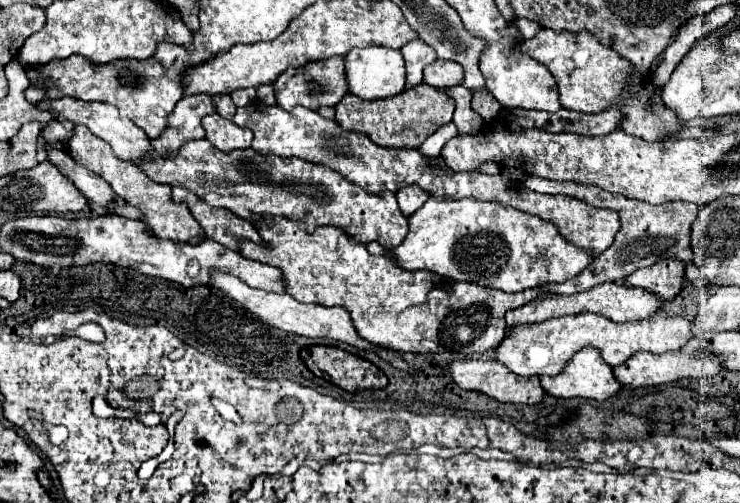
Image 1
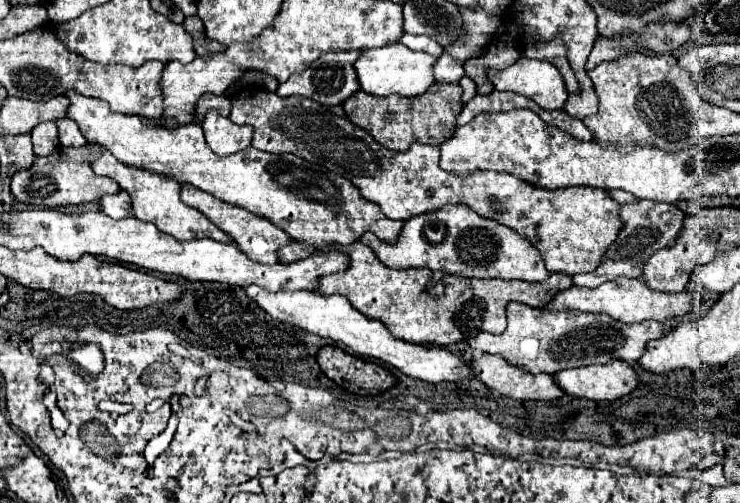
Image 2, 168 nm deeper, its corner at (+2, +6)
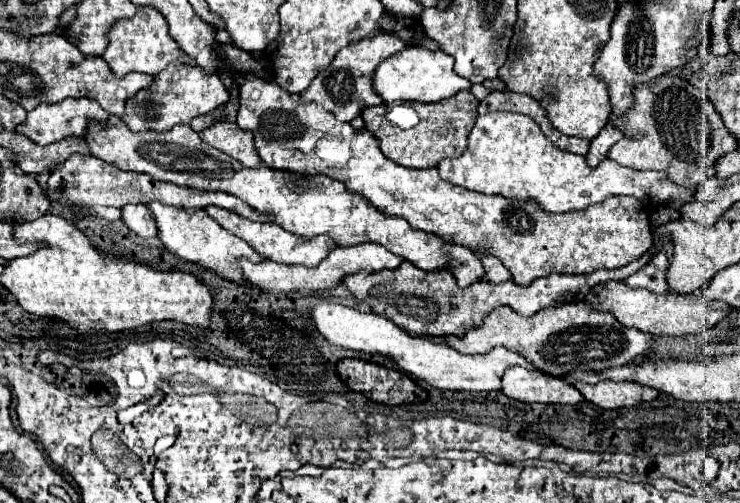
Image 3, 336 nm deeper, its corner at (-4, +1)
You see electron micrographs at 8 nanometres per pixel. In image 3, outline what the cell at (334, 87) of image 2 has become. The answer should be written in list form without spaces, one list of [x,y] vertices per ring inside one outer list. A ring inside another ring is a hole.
[[[380,34],[378,38],[366,38],[362,42],[352,42],[350,46],[342,48],[332,64],[326,70],[320,70],[320,74],[314,78],[314,82],[300,92],[300,98],[304,102],[318,102],[326,110],[330,110],[338,120],[350,122],[356,118],[364,108],[382,104],[378,100],[378,94],[374,94],[374,88],[370,86],[370,78],[374,72],[374,66],[382,60],[386,60],[390,54],[396,54],[404,50],[408,44],[398,38],[396,34]]]

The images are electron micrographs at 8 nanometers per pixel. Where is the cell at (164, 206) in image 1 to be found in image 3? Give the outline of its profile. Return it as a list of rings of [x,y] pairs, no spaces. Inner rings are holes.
[[[150,202],[148,208],[154,214],[156,228],[158,228],[158,238],[164,244],[164,248],[168,248],[170,252],[174,252],[176,256],[180,256],[180,258],[184,258],[188,262],[200,264],[200,266],[204,266],[208,270],[214,270],[216,274],[220,274],[226,280],[246,284],[246,280],[242,278],[242,272],[238,272],[238,258],[240,256],[248,258],[250,262],[262,262],[264,260],[242,238],[234,236],[232,232],[226,232],[204,210],[188,210],[188,208],[164,206],[160,202]]]

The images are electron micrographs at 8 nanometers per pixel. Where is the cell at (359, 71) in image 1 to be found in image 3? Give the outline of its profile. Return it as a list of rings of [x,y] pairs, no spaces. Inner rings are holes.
[[[408,46],[406,50],[388,56],[376,66],[372,76],[372,86],[384,104],[390,104],[396,100],[398,102],[410,102],[410,100],[440,102],[454,96],[458,90],[470,88],[470,82],[466,82],[466,78],[458,76],[452,70],[452,58],[442,50],[430,52],[418,46]]]

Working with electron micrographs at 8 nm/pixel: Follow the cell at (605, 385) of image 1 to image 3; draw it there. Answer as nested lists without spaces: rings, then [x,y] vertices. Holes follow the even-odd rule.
[[[602,380],[598,384],[586,384],[586,382],[574,382],[574,388],[582,392],[582,396],[606,410],[634,406],[638,402],[654,400],[658,396],[656,388],[638,384],[638,382],[616,382],[616,380]]]

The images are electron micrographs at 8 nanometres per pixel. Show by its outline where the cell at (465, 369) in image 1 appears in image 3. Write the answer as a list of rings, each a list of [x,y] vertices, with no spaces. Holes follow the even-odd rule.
[[[510,366],[504,372],[502,394],[526,404],[578,404],[584,400],[582,394],[562,378],[548,376],[540,370],[526,370],[522,366]]]

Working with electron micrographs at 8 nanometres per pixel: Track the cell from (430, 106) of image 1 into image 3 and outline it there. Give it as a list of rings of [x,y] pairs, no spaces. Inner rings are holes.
[[[460,90],[456,96],[446,98],[442,102],[430,102],[430,104],[414,102],[412,108],[418,112],[420,122],[414,128],[404,130],[404,132],[396,132],[392,124],[386,120],[386,112],[388,112],[386,104],[370,106],[362,110],[362,120],[364,120],[366,130],[372,132],[372,136],[380,142],[380,150],[386,158],[398,162],[400,166],[432,168],[432,166],[438,166],[440,160],[450,158],[452,154],[458,158],[466,150],[468,134],[478,116],[476,112],[478,100],[470,94],[470,90]]]

